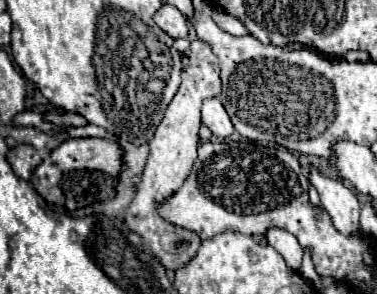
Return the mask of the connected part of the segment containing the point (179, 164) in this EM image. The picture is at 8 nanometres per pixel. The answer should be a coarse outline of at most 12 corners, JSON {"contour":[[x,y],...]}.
{"contour":[[205,41],[183,55],[181,85],[149,143],[125,225],[167,273],[201,245],[159,205],[191,173],[201,103],[221,93]]}

